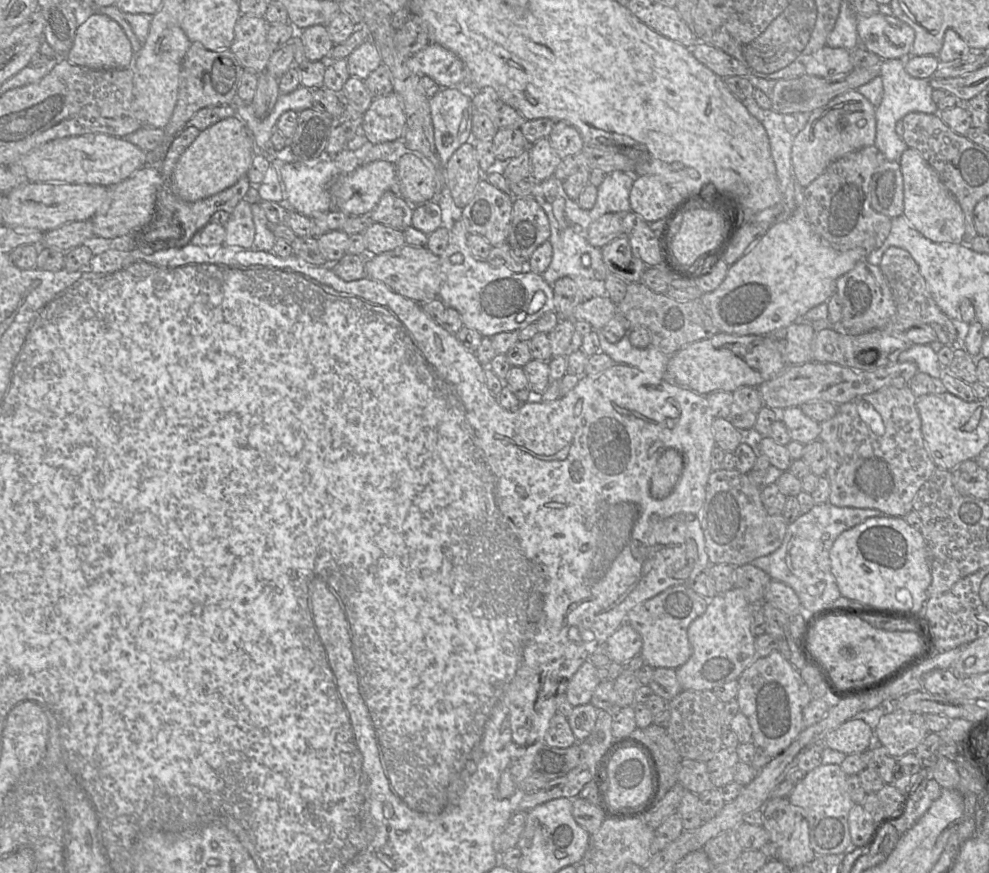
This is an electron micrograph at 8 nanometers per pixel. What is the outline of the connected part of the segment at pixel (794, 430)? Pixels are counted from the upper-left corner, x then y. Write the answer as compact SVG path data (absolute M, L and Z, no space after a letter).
M791 407L779 412L792 441L807 445L819 439L821 423L806 416L800 407Z

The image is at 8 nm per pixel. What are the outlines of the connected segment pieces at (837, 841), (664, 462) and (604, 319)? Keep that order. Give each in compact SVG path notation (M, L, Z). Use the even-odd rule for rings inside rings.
M821 764L806 773L788 797L808 821L810 845L816 856L845 854L853 845L848 819L855 803L847 791L847 777L840 765Z
M675 449L665 450L658 458L650 481L650 494L654 499L666 498L674 489L684 468L682 454Z
M606 295L580 303L573 311L572 320L588 322L594 330L602 330L617 312L617 305Z

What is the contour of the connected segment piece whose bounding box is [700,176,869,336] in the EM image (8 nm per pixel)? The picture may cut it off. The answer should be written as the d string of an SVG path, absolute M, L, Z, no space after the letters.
M793 176L795 209L790 216L774 223L765 235L728 269L720 286L700 298L709 311L719 333L738 336L764 336L792 323L800 321L814 307L827 302L836 293L836 281L851 271L861 260L867 259L868 253L863 248L837 251L828 246L815 232L808 220L805 209L804 189Z

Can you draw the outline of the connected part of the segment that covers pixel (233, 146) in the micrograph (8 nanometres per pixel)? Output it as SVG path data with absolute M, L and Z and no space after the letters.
M237 115L223 119L201 131L181 155L174 169L173 192L186 202L213 196L247 176L257 152L249 129Z

